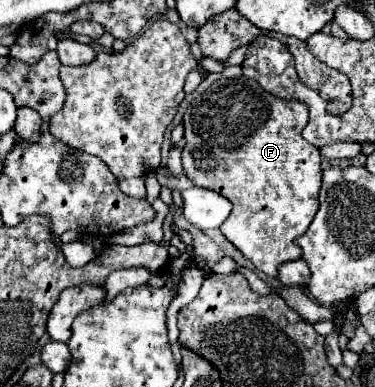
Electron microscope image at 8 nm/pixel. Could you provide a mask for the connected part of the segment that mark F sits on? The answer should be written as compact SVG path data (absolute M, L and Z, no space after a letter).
M237 77L237 79L219 79L215 81L205 93L197 95L191 105L187 107L185 115L183 115L183 127L185 127L185 141L187 145L183 147L183 153L181 153L181 163L183 163L183 171L185 175L197 185L197 187L205 187L205 189L213 189L217 193L221 193L223 197L227 197L231 203L233 203L233 211L231 211L231 217L225 219L225 223L221 225L221 233L259 269L263 271L265 275L269 277L277 277L277 269L281 263L287 263L287 261L295 261L301 257L301 247L295 245L295 239L299 235L303 235L307 231L307 225L311 223L311 219L315 217L317 209L319 209L319 201L317 201L317 193L319 193L319 187L321 187L321 155L319 155L319 149L309 145L303 137L301 137L301 131L305 129L307 125L307 105L301 103L301 101L293 101L293 99L279 99L279 97L273 97L271 93L267 93L257 81L249 79L249 77Z

